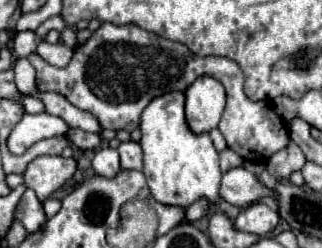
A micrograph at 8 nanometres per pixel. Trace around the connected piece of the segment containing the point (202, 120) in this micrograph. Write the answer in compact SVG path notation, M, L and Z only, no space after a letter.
M210 76L198 78L186 90L188 128L194 134L204 134L204 132L210 132L212 128L216 128L220 122L220 116L224 112L224 104L226 104L224 86Z

